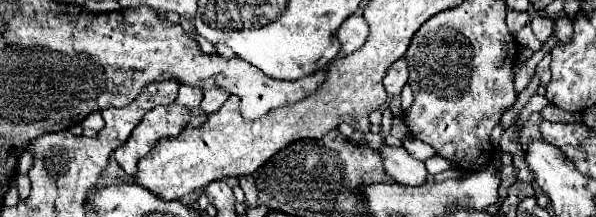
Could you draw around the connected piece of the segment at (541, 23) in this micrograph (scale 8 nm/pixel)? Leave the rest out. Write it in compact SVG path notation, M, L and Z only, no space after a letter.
M534 17L532 21L530 21L530 25L532 25L532 31L534 31L534 35L538 37L538 41L546 41L550 35L552 35L552 27L554 27L554 23L552 23L552 19L548 19L548 17Z

